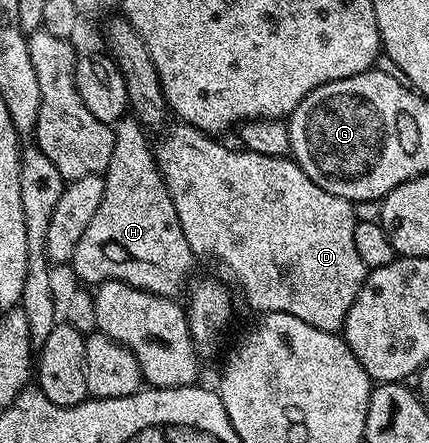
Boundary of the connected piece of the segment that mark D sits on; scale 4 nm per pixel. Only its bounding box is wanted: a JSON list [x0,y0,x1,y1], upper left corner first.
[154,125,368,332]

